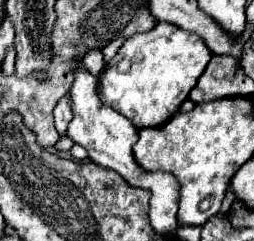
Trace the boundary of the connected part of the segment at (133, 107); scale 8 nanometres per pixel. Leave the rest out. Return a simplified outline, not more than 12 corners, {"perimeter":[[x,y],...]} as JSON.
{"perimeter":[[157,23],[121,45],[101,101],[137,129],[187,99],[213,53]]}

